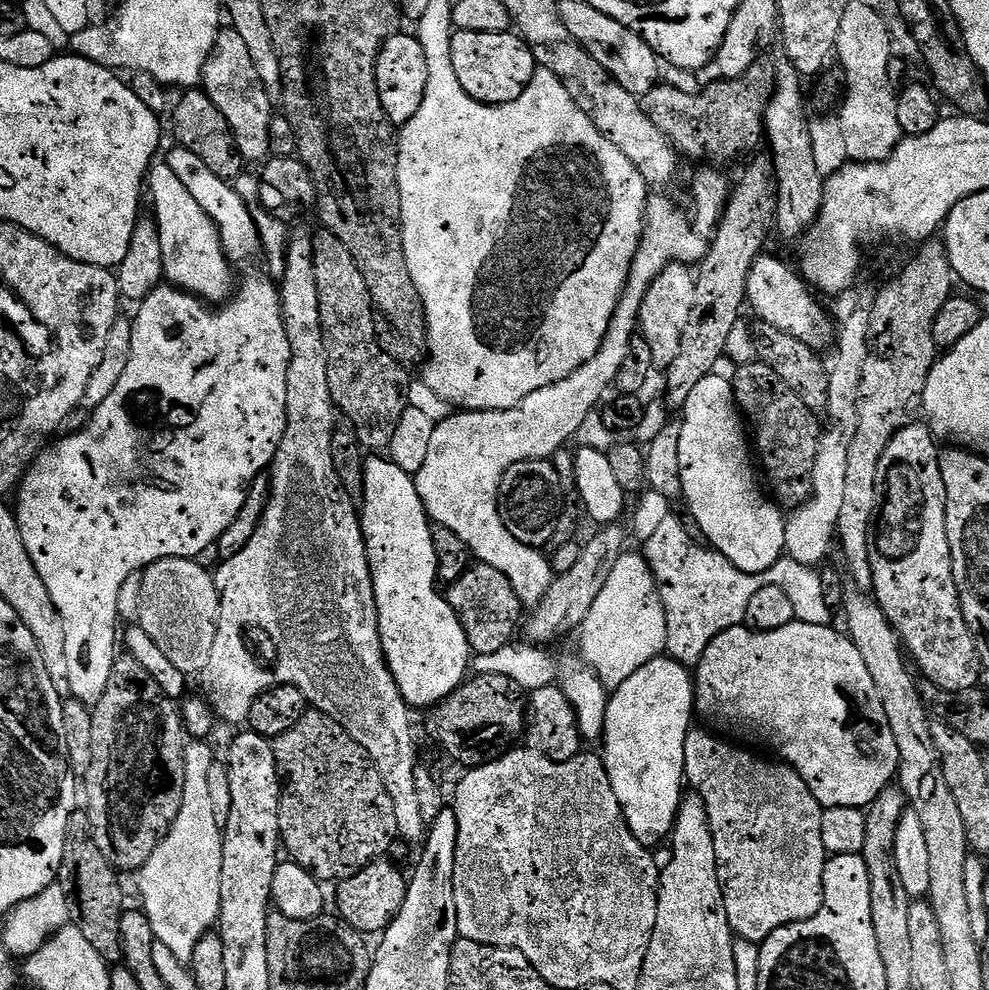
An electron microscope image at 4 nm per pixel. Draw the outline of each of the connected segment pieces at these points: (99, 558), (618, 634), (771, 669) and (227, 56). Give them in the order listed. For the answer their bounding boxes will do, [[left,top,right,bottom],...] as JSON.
[[14,276,290,706],[580,551,666,690],[694,620,900,794],[202,26,274,162]]

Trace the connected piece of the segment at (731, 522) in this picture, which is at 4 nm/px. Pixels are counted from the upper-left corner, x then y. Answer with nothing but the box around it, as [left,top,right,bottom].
[678,375,786,572]

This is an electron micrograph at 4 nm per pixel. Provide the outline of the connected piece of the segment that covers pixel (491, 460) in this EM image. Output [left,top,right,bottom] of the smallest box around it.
[414,195,709,610]

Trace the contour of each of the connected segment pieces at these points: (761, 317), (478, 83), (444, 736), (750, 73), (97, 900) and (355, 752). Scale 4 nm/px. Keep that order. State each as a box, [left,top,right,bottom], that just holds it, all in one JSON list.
[[748,254,838,350],[450,30,538,104],[426,672,528,769],[642,54,776,165],[57,808,126,966],[271,710,398,882]]

